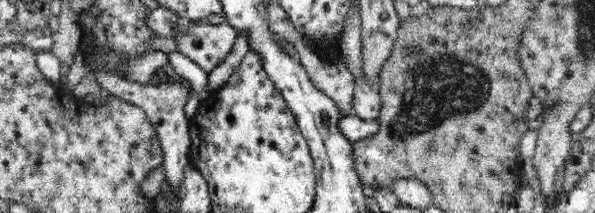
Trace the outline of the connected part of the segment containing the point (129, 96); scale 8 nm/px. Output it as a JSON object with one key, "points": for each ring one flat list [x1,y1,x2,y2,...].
{"points":[[94,70,96,81,100,84,100,88,108,89,112,96,120,97,120,99,132,103,140,107,148,117,148,120,154,126,158,135,161,149,163,150,163,166,165,176,169,181,180,182,184,179,184,169,190,163,190,149,192,140,189,134,189,119,186,118,184,107,191,96,190,83,159,83,154,81,148,86,140,86,138,83,130,81,120,81,114,76]]}

